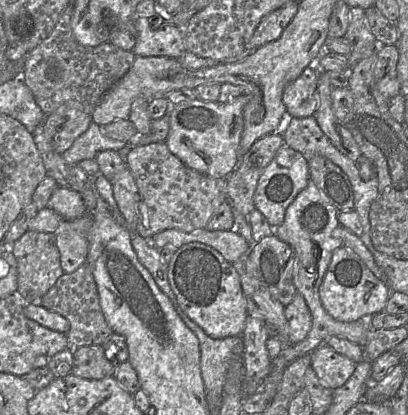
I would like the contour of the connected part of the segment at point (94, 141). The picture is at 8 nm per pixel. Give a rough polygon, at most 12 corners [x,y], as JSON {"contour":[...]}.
{"contour":[[91,122],[62,157],[72,166],[126,143],[107,137]]}

